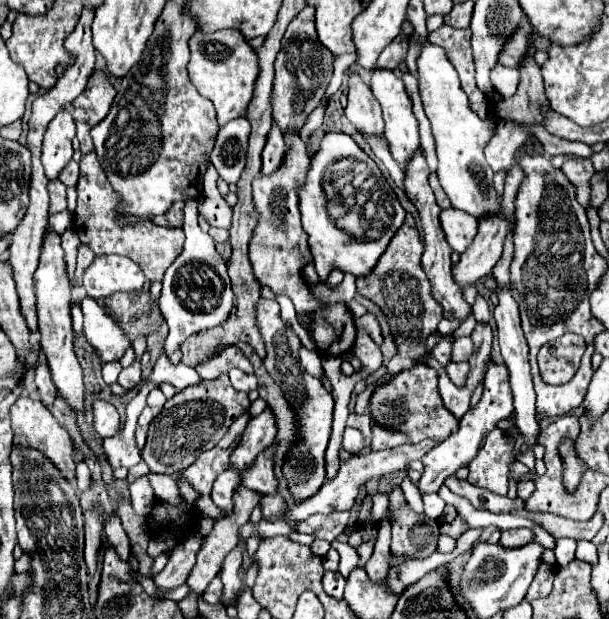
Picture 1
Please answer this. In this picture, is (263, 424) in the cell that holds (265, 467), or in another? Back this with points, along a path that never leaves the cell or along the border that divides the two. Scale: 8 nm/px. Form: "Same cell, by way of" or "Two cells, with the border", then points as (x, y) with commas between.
Two cells, with the border (240, 473), (255, 461), (259, 452), (262, 452), (267, 446), (274, 444)

